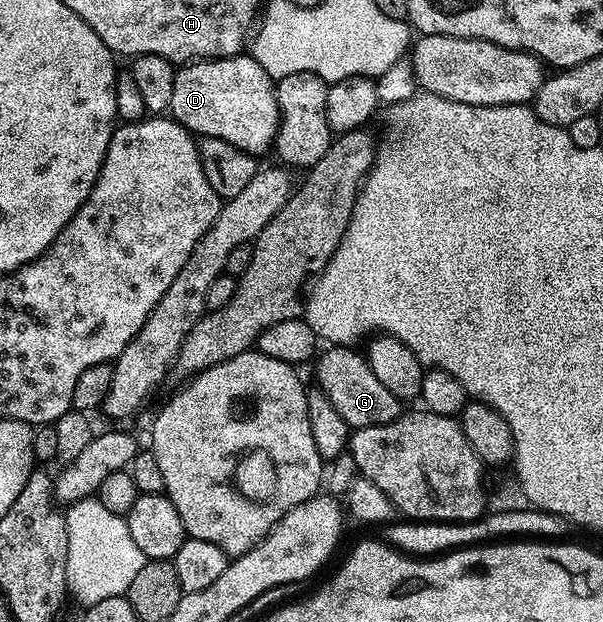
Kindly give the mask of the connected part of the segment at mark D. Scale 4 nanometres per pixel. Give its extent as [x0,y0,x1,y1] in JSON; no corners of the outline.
[169,53,279,157]

